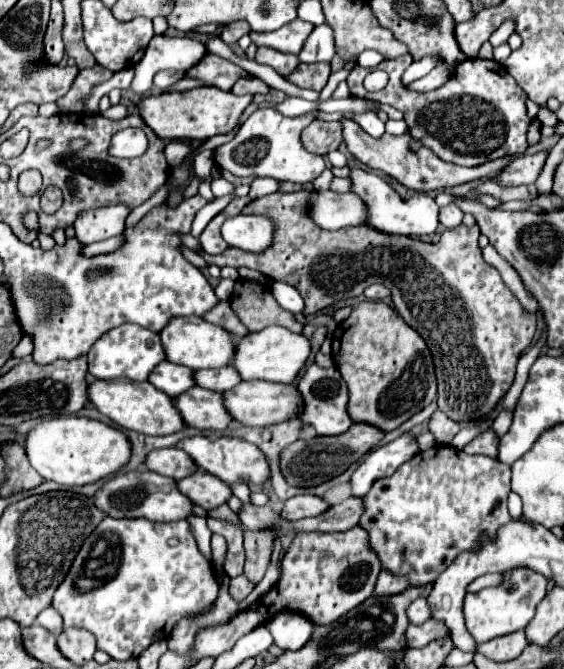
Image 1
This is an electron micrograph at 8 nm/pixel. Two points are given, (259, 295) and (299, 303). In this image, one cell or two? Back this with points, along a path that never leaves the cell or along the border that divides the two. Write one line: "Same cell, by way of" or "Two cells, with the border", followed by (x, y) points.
Two cells, with the border (269, 286), (271, 292), (273, 293), (273, 296), (275, 296), (275, 298), (277, 299), (277, 302), (286, 311), (292, 312), (295, 315)

